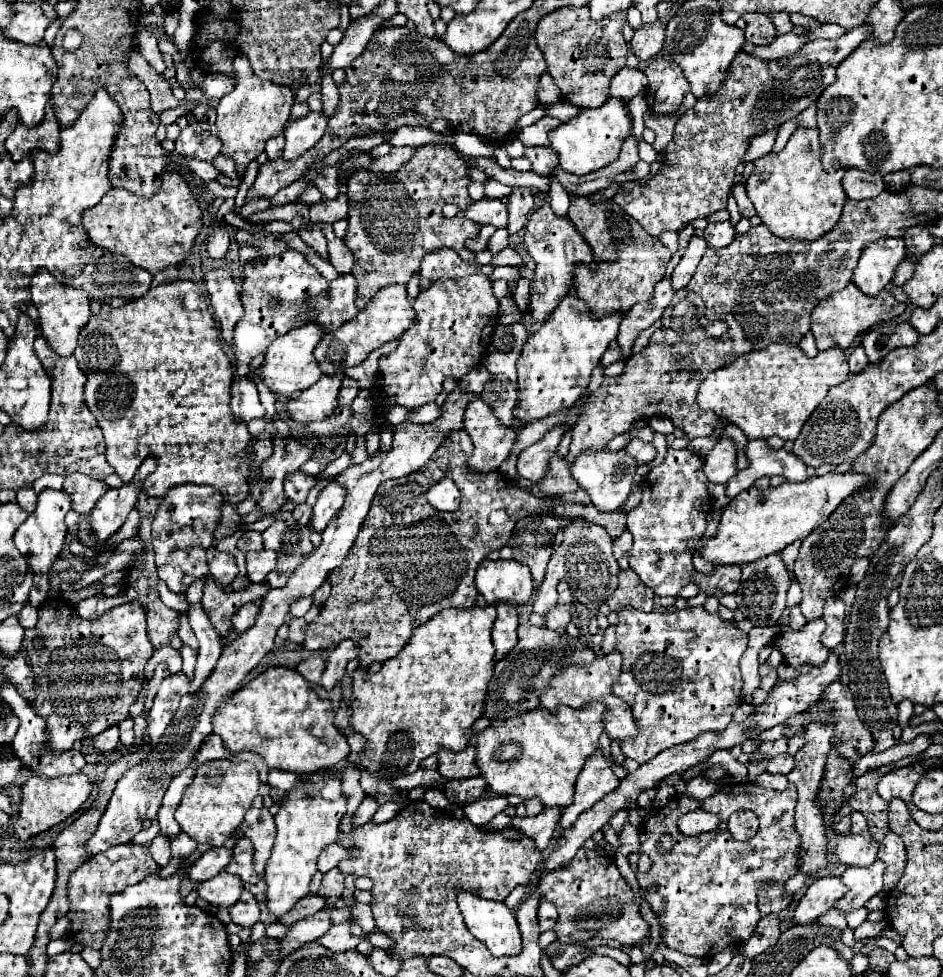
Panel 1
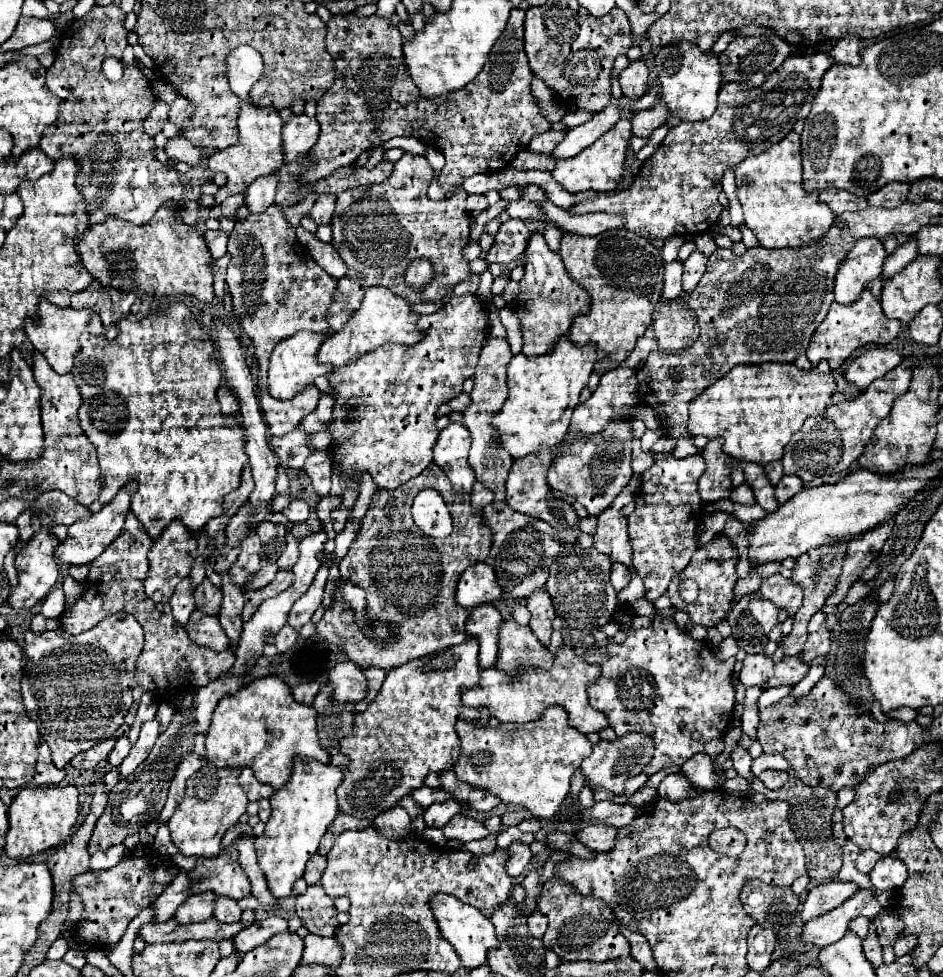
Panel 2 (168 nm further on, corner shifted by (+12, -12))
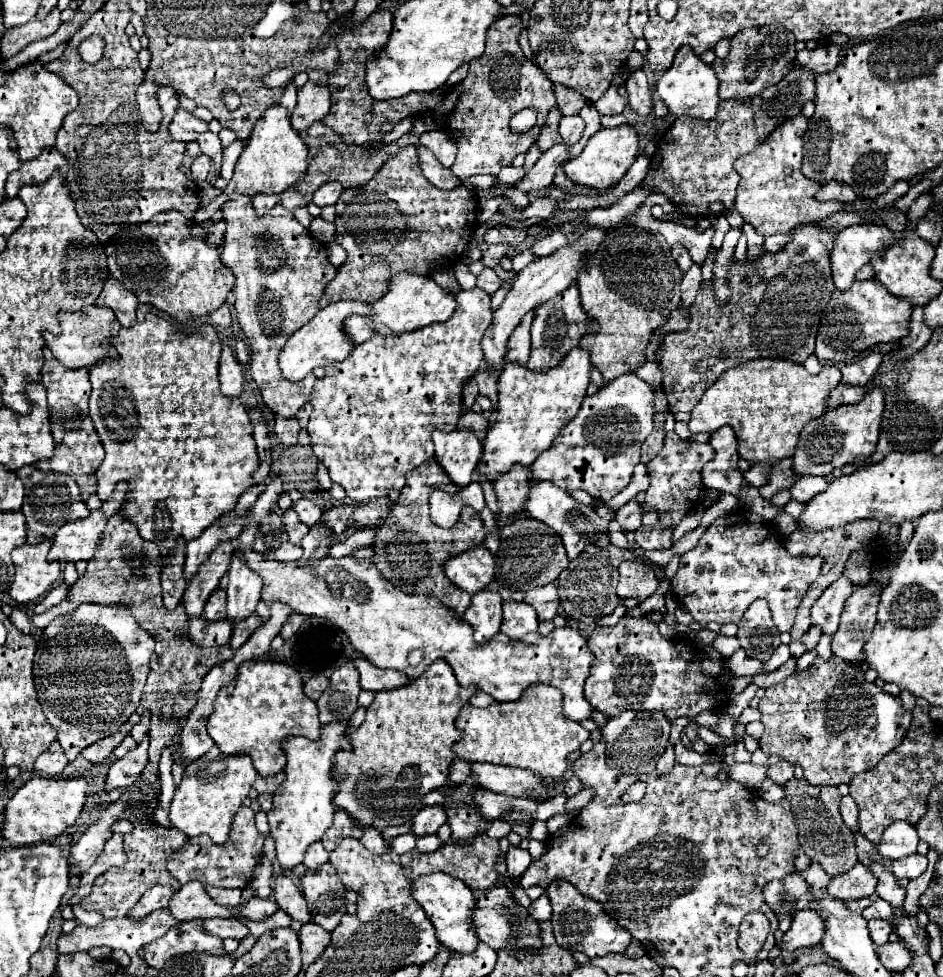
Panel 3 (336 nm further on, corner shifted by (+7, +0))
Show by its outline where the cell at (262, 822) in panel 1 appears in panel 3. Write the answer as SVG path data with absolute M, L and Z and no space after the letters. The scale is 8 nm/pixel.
M276 875L274 879L276 879L274 897L276 897L278 907L300 923L312 921L312 917L308 913L308 907L306 907L306 899L300 893L300 889L294 885L294 881L286 875Z

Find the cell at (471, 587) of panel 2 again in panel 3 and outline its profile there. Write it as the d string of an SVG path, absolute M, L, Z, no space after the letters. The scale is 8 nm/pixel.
M484 545L464 551L458 557L450 557L444 565L446 577L470 595L482 591L494 577L494 557Z

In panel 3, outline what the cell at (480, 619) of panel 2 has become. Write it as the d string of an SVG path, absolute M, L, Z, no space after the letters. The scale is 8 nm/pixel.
M488 590L474 594L470 607L464 613L464 621L472 625L476 641L480 643L490 641L494 635L500 633L500 623L502 623L500 595Z

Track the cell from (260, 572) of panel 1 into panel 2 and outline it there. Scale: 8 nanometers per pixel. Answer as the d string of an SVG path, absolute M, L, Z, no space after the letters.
M263 561L261 571L259 571L257 575L253 575L251 583L247 583L247 589L261 589L261 587L265 587L267 583L271 583L271 581L273 581L273 577L275 577L275 573L277 573L277 571L279 571L279 567L277 567L275 563Z

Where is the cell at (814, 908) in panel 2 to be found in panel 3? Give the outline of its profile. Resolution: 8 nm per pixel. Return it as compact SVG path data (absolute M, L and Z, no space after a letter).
M856 863L844 875L836 875L830 879L826 891L836 899L862 899L870 897L876 887L876 877L862 865Z

